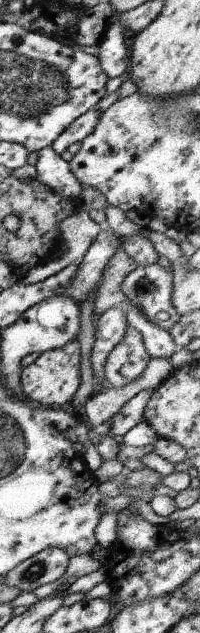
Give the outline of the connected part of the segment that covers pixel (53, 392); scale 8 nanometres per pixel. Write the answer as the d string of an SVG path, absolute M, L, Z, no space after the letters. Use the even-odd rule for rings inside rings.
M77 340L66 342L54 350L43 351L36 360L22 367L17 377L28 400L38 402L44 407L55 407L70 401L80 386L79 343Z

